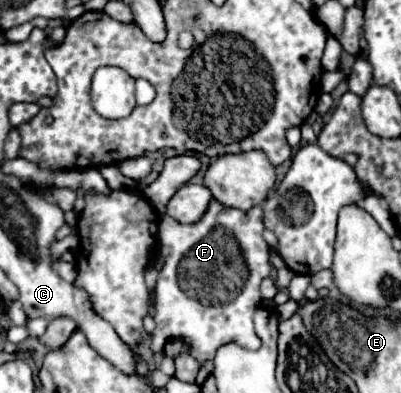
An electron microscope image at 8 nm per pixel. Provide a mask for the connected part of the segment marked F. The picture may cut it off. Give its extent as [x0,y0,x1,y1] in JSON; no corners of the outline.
[151,199,271,363]

